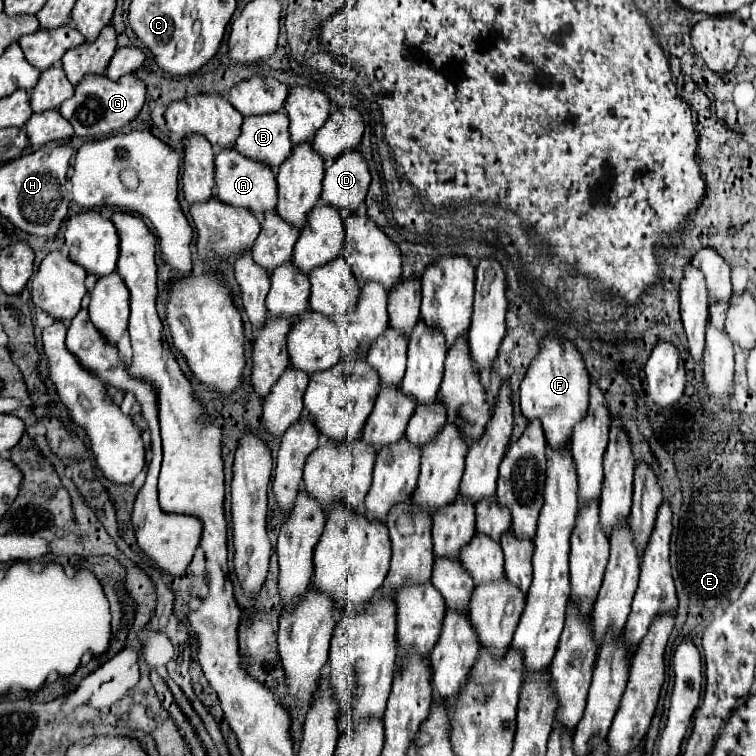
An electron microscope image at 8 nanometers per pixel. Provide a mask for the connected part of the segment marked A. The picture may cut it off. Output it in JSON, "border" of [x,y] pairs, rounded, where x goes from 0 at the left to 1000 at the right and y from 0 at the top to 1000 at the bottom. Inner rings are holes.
{"border":[[[296,197],[286,202],[286,258],[294,269],[307,271],[307,274],[320,274],[328,276],[336,287],[347,290],[354,279],[365,276],[368,269],[368,253],[365,253],[365,231],[357,226],[357,221],[325,210],[315,205],[310,197]]]}

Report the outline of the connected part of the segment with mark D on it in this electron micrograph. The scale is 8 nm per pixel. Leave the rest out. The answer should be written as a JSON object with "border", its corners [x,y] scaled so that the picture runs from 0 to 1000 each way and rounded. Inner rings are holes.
{"border":[[[458,200],[431,224],[423,266],[450,276],[452,282],[474,284],[479,279],[487,245],[489,226],[484,213],[474,200]]]}

